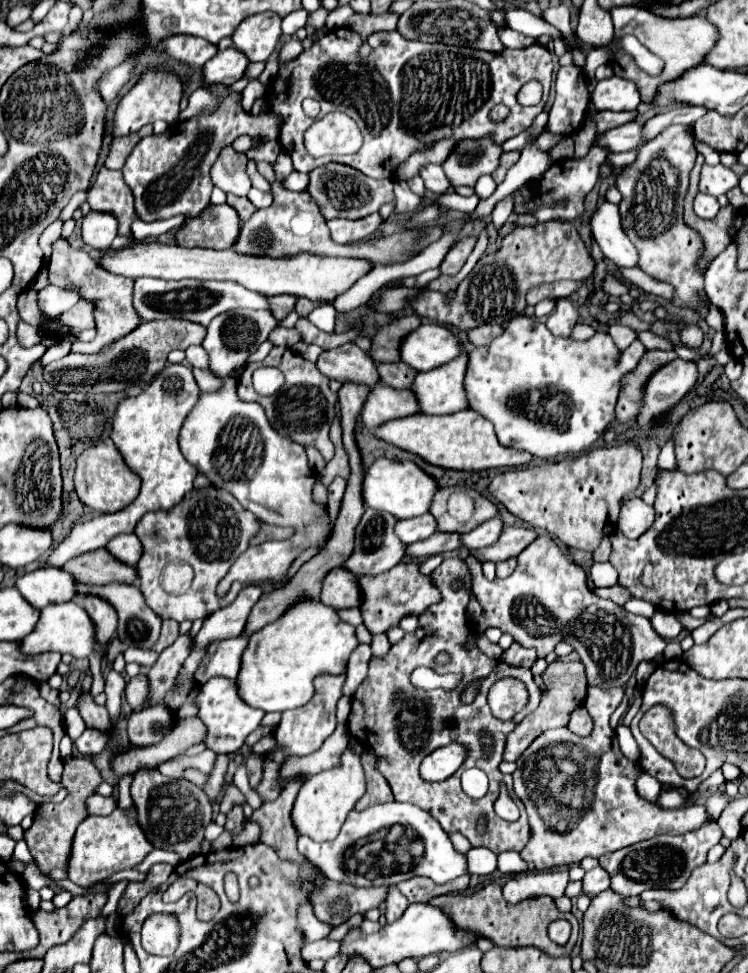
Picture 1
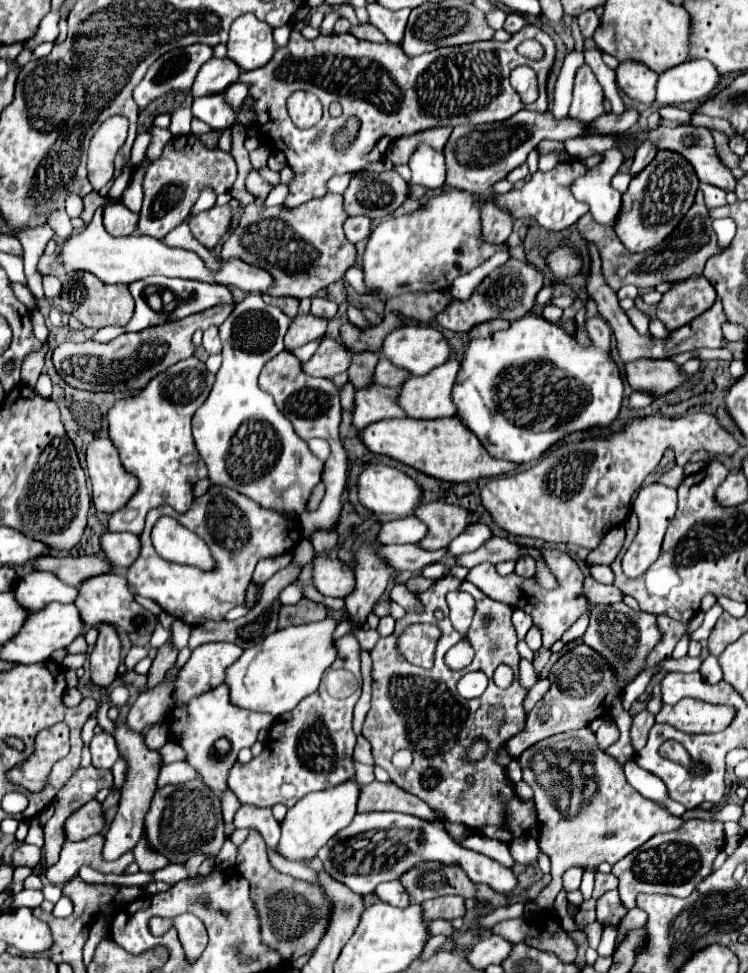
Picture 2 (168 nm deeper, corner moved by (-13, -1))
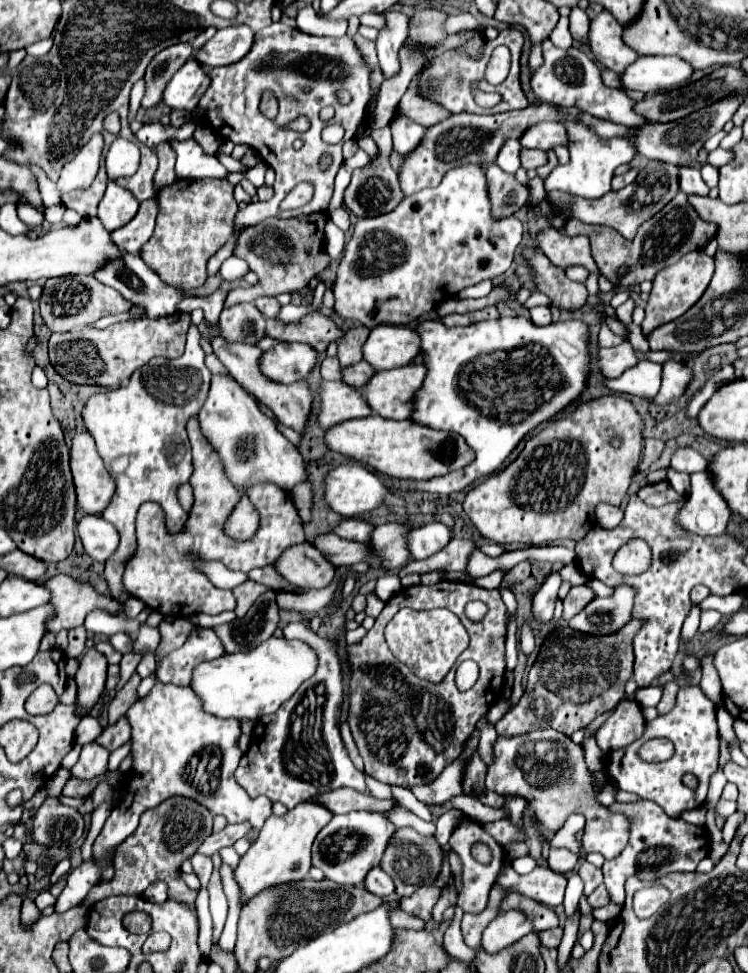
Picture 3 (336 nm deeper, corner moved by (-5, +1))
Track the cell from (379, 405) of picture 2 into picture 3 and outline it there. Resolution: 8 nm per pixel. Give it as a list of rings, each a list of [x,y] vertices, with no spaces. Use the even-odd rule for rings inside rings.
[[[321,381],[321,409],[317,413],[317,425],[327,429],[347,419],[371,415],[369,405],[357,389],[345,387],[341,381]]]

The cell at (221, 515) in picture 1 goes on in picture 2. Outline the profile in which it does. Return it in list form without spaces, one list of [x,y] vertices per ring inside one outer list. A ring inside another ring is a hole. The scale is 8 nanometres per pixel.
[[[211,485],[209,491],[193,501],[187,513],[177,513],[173,507],[163,505],[157,509],[151,509],[147,515],[145,531],[141,535],[141,557],[127,569],[127,581],[131,589],[147,599],[153,599],[161,605],[163,611],[169,615],[189,623],[189,625],[203,625],[207,621],[223,621],[225,615],[245,603],[247,587],[253,577],[253,569],[259,559],[285,553],[295,545],[295,539],[299,543],[301,539],[301,527],[297,521],[297,537],[289,533],[293,529],[289,515],[281,515],[271,509],[259,507],[249,497],[221,485]],[[161,515],[175,517],[181,525],[185,525],[189,531],[197,533],[211,549],[211,555],[215,559],[215,567],[211,571],[203,571],[191,565],[179,565],[161,559],[151,543],[151,529],[155,521]]]

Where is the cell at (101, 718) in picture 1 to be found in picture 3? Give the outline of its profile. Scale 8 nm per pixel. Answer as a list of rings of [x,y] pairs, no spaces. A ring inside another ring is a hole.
[[[93,859],[83,861],[77,869],[73,869],[67,877],[67,887],[63,889],[63,893],[57,897],[55,903],[55,913],[65,913],[71,907],[79,905],[85,895],[89,893],[89,889],[93,885],[97,885],[99,881],[99,871],[97,871],[97,863],[93,863]]]

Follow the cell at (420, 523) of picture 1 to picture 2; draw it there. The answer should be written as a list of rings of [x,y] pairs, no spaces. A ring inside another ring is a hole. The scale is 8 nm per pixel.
[[[415,515],[403,517],[403,519],[395,519],[395,521],[387,521],[381,525],[377,539],[385,541],[385,543],[419,543],[427,537],[427,525],[417,519]]]

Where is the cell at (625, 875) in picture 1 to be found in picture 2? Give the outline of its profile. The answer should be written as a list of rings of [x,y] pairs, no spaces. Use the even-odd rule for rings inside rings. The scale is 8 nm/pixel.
[[[689,819],[681,829],[671,833],[657,833],[645,845],[623,857],[613,865],[613,875],[619,879],[621,903],[633,909],[639,893],[667,893],[675,897],[689,897],[693,889],[713,871],[713,861],[725,845],[723,823],[715,819]]]

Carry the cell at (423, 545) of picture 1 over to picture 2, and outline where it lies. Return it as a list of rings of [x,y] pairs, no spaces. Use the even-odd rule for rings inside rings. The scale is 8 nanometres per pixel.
[[[387,545],[387,549],[381,549],[381,557],[389,561],[397,571],[411,571],[419,573],[425,565],[441,561],[449,553],[447,547],[437,551],[421,549],[419,545]]]

